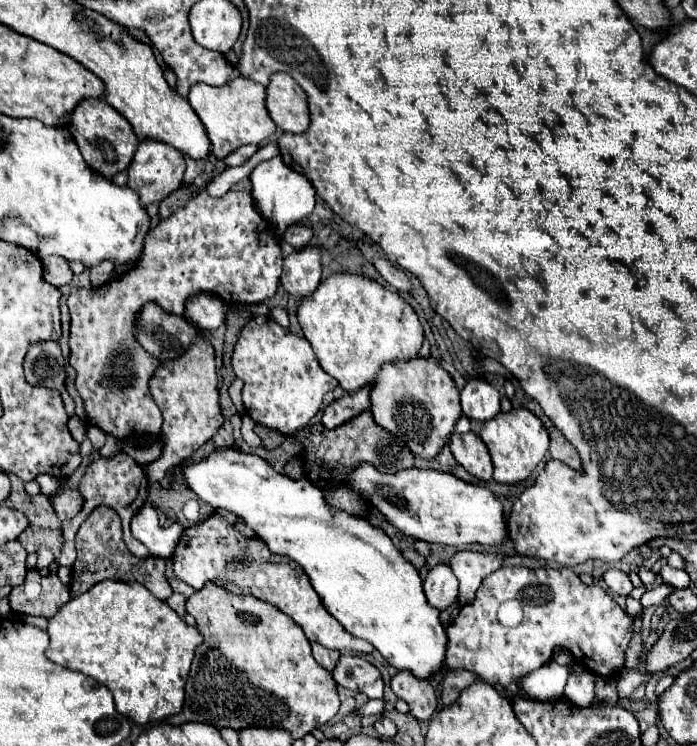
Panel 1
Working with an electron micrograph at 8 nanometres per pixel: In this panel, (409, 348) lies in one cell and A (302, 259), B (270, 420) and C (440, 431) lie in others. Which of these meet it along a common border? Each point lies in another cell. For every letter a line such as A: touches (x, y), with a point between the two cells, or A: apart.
A: touches (313, 290)
B: touches (318, 361)
C: touches (391, 362)

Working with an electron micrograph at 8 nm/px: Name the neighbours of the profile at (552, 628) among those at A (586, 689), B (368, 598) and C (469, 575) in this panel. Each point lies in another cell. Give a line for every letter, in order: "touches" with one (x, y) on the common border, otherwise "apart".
A: touches (589, 671)
B: touches (446, 645)
C: touches (480, 585)

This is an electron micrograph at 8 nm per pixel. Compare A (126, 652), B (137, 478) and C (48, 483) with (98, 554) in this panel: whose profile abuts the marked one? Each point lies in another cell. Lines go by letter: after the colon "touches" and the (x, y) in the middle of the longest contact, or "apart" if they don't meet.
A: touches (123, 581)
B: touches (121, 530)
C: apart

